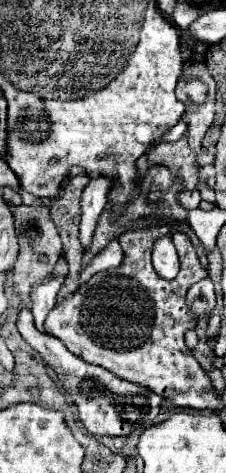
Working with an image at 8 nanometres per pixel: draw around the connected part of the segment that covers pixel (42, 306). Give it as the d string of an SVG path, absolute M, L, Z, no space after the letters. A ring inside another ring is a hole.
M50 276L46 278L44 282L32 286L30 290L30 298L32 298L32 314L34 314L34 322L36 322L36 328L44 332L44 312L50 312L56 304L56 294L62 286L64 278L60 276Z

